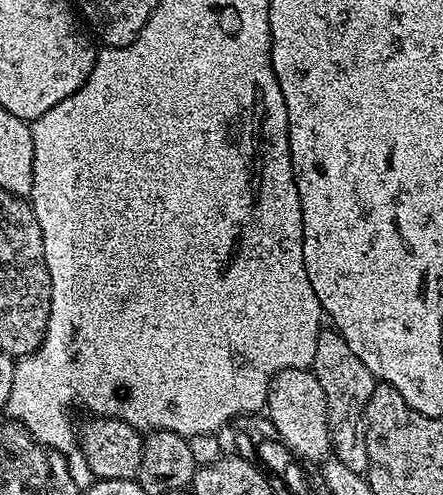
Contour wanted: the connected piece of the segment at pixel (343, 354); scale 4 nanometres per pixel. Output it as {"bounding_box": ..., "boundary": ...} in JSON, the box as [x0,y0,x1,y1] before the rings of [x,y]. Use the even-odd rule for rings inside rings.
{"bounding_box":[311,330,375,474],"boundary":[[[323,330],[315,346],[315,358],[311,365],[323,394],[327,394],[327,422],[329,423],[329,443],[332,455],[343,466],[362,474],[368,473],[367,430],[365,429],[365,411],[375,387],[375,377],[363,362],[355,355],[351,346],[336,330]]]}

